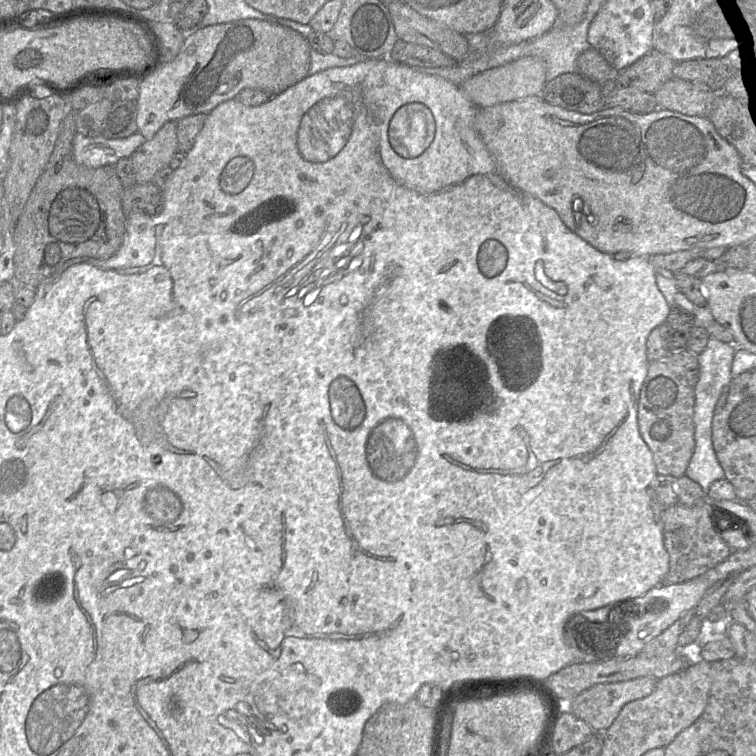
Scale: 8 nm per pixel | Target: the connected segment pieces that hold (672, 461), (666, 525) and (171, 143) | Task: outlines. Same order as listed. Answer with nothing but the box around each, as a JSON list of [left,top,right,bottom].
[[637,357,695,479],[662,500,733,584],[130,122,178,183]]

